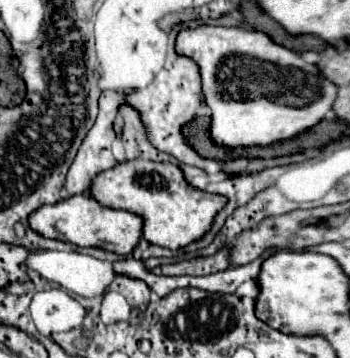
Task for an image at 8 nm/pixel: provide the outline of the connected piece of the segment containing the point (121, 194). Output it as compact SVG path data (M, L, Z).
M144 159L122 161L112 169L98 173L92 179L90 195L104 207L140 215L144 221L142 237L152 245L172 251L200 239L212 225L214 215L220 211L220 207L224 207L222 195L210 195L190 187L176 165Z

